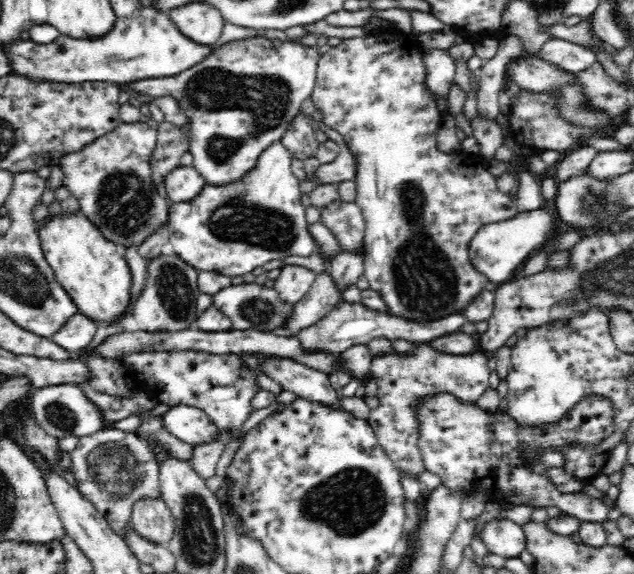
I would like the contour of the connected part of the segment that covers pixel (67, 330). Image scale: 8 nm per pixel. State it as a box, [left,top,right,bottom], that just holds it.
[51,314,97,352]

